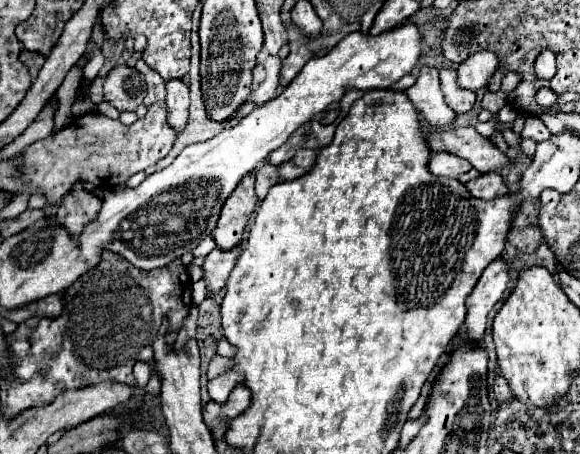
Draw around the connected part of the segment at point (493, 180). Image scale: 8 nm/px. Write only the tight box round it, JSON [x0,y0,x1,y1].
[467,173,507,201]

